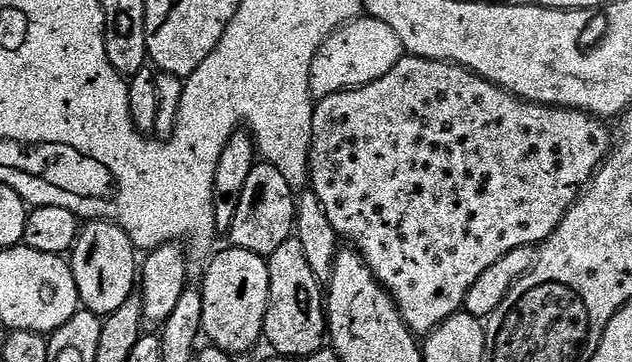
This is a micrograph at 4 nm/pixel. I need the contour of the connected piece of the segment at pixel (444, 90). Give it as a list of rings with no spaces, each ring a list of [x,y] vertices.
[[[406,54],[379,81],[371,85],[357,87],[354,91],[340,91],[320,100],[313,109],[313,136],[309,150],[309,183],[311,189],[323,201],[335,233],[346,244],[352,245],[371,269],[371,273],[381,282],[395,301],[403,321],[418,337],[427,337],[447,317],[457,314],[465,306],[467,289],[475,285],[475,280],[483,269],[491,269],[499,257],[511,253],[511,249],[540,245],[555,233],[566,213],[573,208],[579,192],[597,173],[611,150],[611,131],[600,118],[585,111],[570,111],[568,107],[547,107],[544,103],[529,103],[518,99],[502,87],[489,83],[481,75],[459,67],[456,63],[444,63],[438,59],[420,59],[418,55]]]

